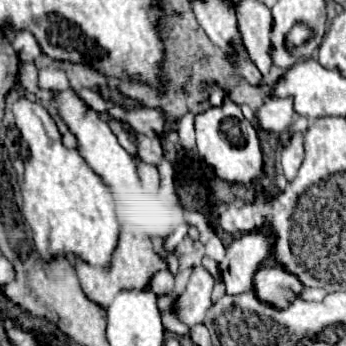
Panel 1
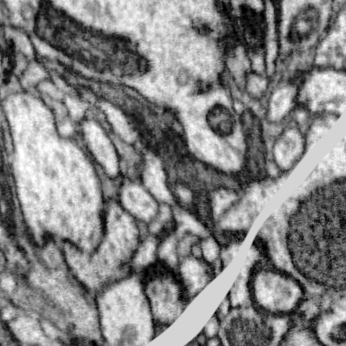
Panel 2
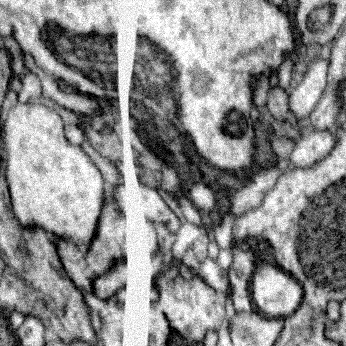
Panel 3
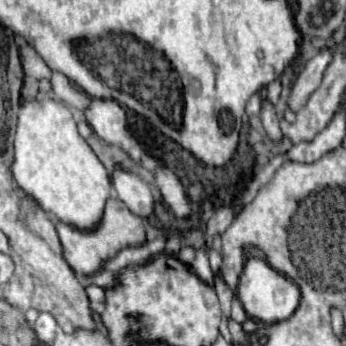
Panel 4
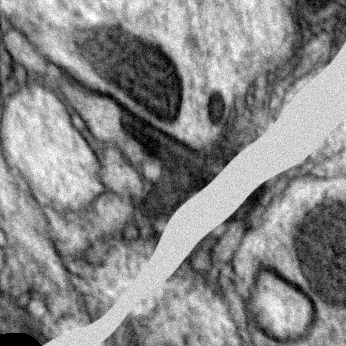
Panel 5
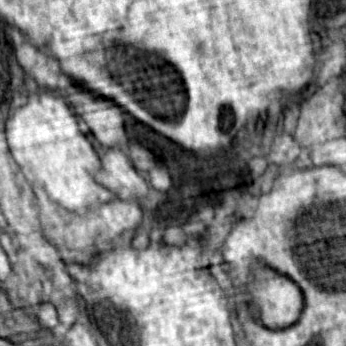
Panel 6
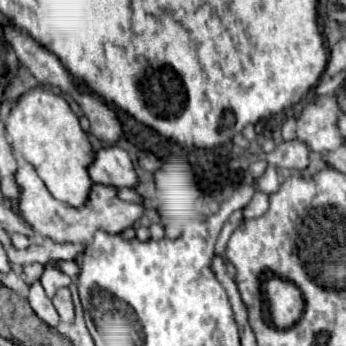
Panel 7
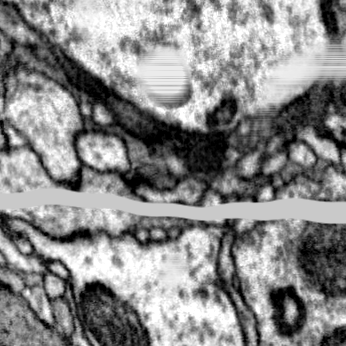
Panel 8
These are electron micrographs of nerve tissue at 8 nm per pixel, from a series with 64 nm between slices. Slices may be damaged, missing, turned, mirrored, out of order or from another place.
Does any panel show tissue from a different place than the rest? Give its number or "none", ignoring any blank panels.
none

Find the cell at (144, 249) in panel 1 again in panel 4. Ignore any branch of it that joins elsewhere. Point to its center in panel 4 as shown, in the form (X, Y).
(86, 251)

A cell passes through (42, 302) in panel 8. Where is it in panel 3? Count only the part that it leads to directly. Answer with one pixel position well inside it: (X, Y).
(31, 336)

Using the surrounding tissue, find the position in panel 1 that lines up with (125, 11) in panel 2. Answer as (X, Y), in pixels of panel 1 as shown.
(132, 16)

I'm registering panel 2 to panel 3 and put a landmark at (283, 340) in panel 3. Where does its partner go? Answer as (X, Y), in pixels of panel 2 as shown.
(282, 341)

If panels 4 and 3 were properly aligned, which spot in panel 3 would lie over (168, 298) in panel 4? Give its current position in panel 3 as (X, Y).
(179, 297)

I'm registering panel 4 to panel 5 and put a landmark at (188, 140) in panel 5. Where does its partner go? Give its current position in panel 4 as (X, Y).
(195, 148)

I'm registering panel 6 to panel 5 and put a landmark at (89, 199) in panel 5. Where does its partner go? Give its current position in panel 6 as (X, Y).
(95, 206)

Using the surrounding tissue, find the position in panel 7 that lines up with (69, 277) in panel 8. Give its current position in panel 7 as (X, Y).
(68, 269)

